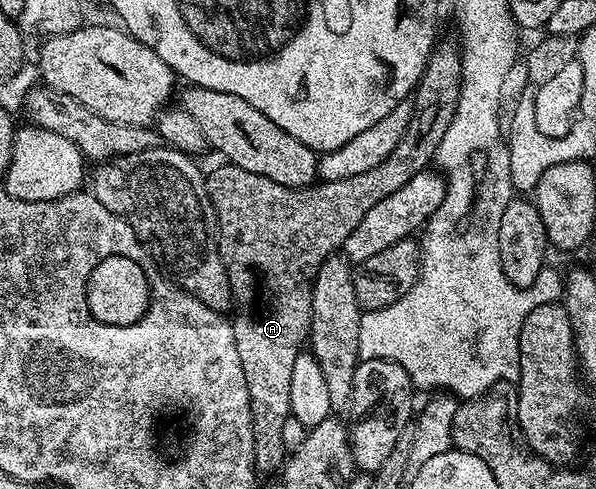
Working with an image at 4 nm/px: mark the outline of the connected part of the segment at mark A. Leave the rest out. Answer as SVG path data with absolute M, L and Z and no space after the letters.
M443 40L429 55L425 72L416 86L411 100L414 114L407 122L403 138L399 138L399 146L395 146L395 150L391 150L389 157L379 162L379 166L363 170L363 174L355 174L355 178L327 180L307 188L288 188L279 182L271 182L271 178L263 178L263 174L251 174L228 162L205 176L205 189L217 219L217 249L233 292L235 308L241 311L237 317L232 317L231 323L235 350L239 350L239 362L243 362L243 374L247 378L247 394L251 398L253 466L258 473L273 472L276 468L278 471L287 459L283 446L283 422L287 422L291 410L291 369L309 339L313 317L313 279L321 261L344 246L347 234L363 222L363 214L367 214L367 210L395 194L395 190L407 186L415 174L426 171L434 163L436 150L455 113L460 90L461 49L454 41L452 44Z

